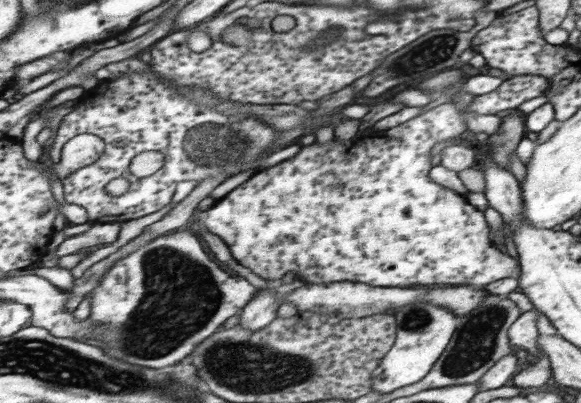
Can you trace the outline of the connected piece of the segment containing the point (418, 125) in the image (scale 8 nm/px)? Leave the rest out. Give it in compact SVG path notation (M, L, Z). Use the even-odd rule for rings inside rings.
M519 75L504 80L498 88L480 96L473 96L473 100L461 108L455 104L434 103L422 113L406 122L388 128L388 130L362 130L350 140L330 140L324 144L308 144L298 150L296 156L290 156L273 166L257 170L251 177L240 185L236 186L219 201L215 201L206 211L200 211L196 216L210 233L220 237L220 240L228 247L229 253L235 261L251 270L256 276L267 282L279 280L286 272L294 272L295 278L306 282L306 284L328 284L348 281L358 282L370 286L381 287L408 287L408 286L428 286L430 284L450 284L450 285L471 285L481 288L484 284L496 282L498 279L506 277L515 277L514 270L518 268L518 260L502 253L496 247L493 247L492 240L489 236L489 227L484 221L482 211L478 211L474 206L470 206L467 200L458 193L454 193L448 188L444 188L432 181L428 177L430 165L430 150L432 146L440 142L457 139L466 129L464 116L468 112L474 114L489 115L498 110L506 110L512 106L518 106L523 101L543 96L547 90L547 81L542 76Z

